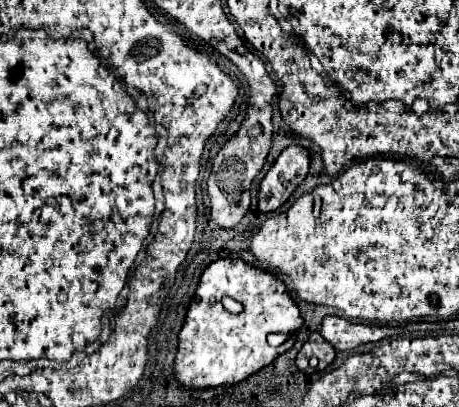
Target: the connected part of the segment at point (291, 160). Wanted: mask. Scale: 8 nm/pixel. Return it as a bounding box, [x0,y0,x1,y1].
[259,146,311,212]

